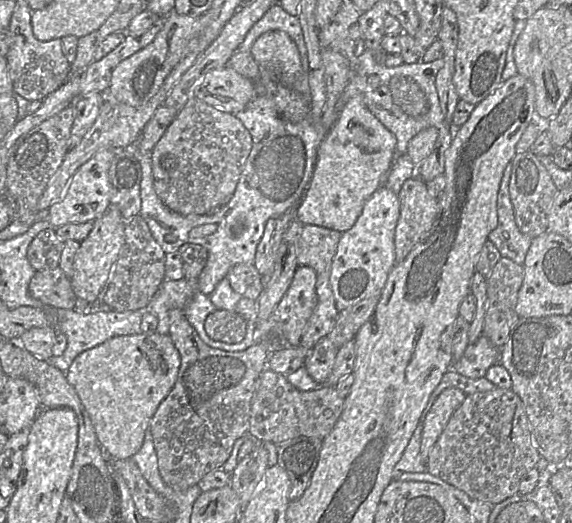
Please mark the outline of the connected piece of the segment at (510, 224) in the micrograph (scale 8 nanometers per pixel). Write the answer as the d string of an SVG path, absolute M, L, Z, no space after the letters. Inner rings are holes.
M510 166L504 171L497 199L498 224L488 235L501 254L513 262L523 265L531 245L531 239L519 230L514 216L514 208L509 195Z

